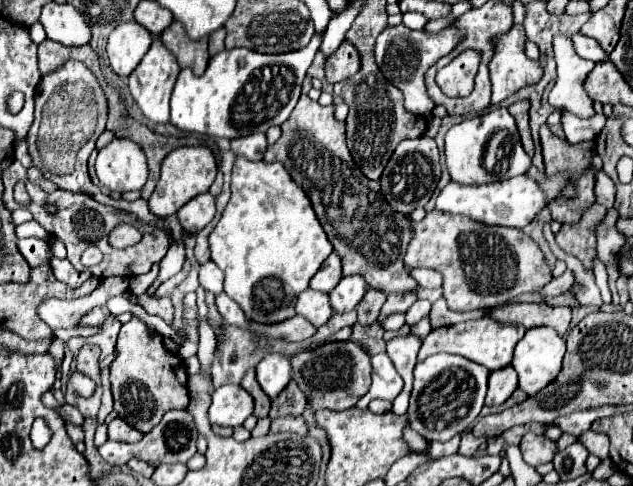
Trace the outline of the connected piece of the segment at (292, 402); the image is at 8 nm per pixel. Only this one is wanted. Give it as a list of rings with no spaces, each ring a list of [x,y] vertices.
[[[289,382],[289,386],[271,402],[271,412],[269,418],[283,418],[283,416],[301,416],[305,412],[307,400],[303,392],[297,388],[295,382]]]

